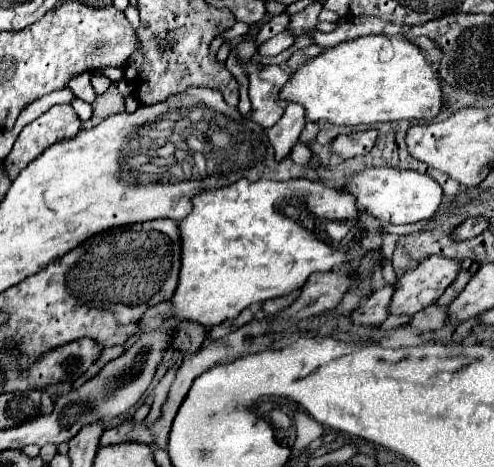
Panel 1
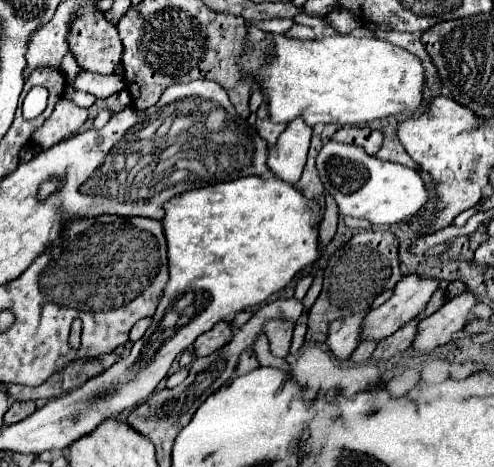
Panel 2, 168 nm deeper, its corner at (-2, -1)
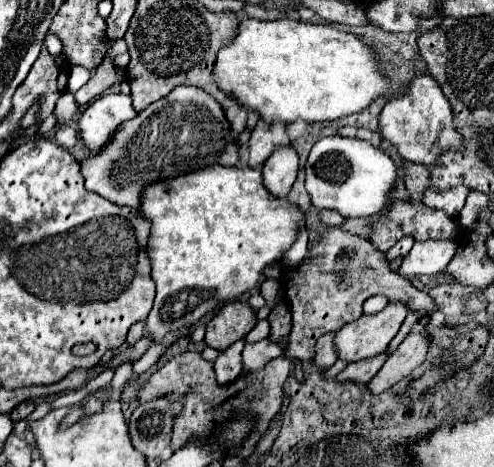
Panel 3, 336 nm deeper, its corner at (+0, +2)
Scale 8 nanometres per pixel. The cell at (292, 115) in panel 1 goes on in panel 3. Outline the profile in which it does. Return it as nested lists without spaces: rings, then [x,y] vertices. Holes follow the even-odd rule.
[[[284,146],[274,150],[270,160],[262,168],[264,188],[270,196],[280,198],[286,196],[298,174],[298,154],[292,146]]]

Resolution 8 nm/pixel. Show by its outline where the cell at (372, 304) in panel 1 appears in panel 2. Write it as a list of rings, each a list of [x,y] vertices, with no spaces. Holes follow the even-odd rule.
[[[360,311],[356,315],[336,319],[336,323],[332,323],[326,343],[338,359],[348,359],[352,355],[352,351],[360,345],[360,341],[362,341],[362,323],[364,323],[366,313],[368,311]]]

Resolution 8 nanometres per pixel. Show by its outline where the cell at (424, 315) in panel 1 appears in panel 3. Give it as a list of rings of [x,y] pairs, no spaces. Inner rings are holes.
[[[380,354],[378,358],[370,358],[370,360],[360,360],[358,364],[348,364],[334,380],[336,382],[356,382],[356,384],[368,384],[378,370],[382,368],[382,364],[386,362],[386,354]]]

